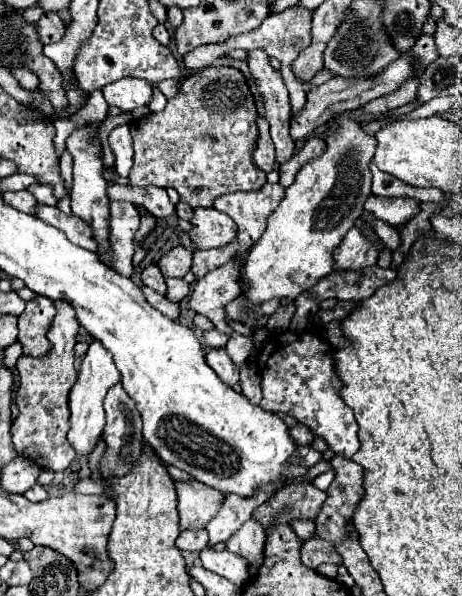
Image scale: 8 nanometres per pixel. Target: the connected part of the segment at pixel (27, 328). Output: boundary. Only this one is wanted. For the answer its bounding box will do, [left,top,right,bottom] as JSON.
[19,296,55,356]

